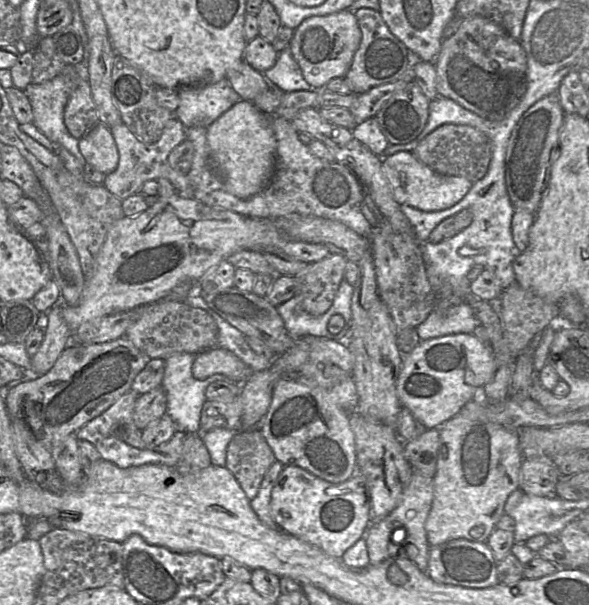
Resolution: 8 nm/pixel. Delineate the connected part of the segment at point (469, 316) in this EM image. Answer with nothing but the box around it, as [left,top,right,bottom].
[416,302,480,341]

